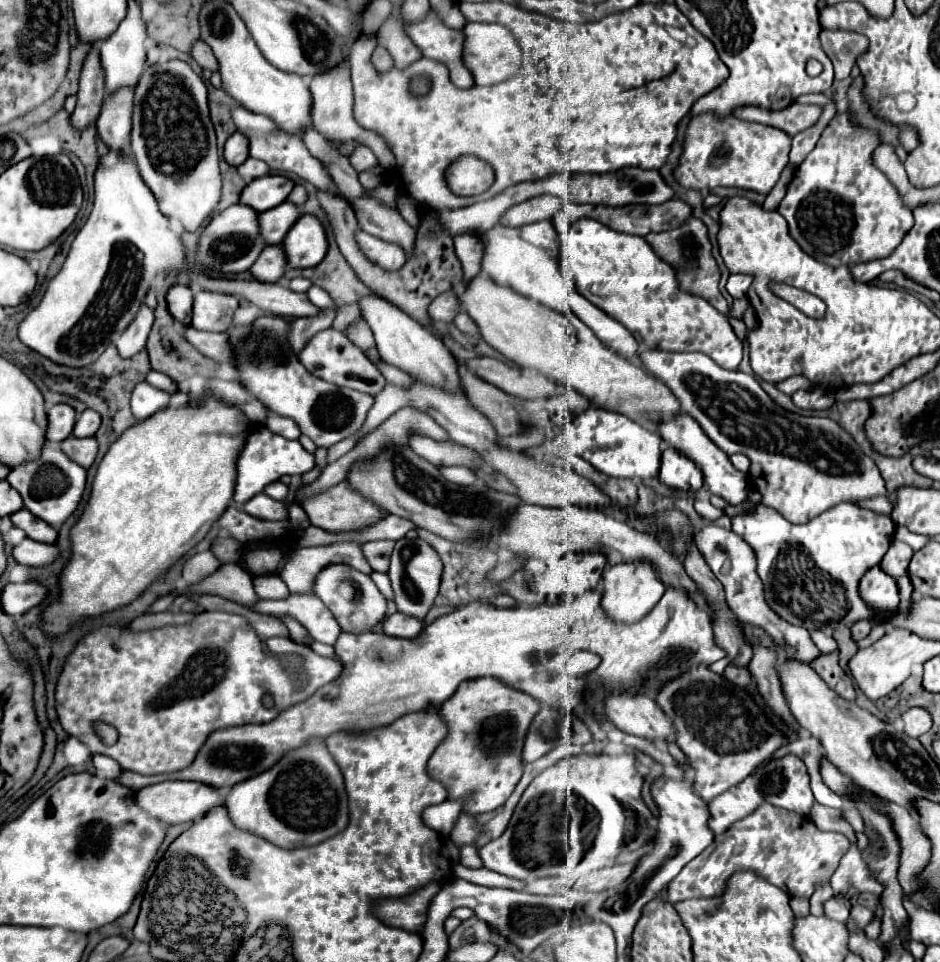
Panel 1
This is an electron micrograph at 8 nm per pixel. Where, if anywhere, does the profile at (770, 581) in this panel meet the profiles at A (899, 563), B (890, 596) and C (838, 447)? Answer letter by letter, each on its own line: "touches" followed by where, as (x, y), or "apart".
A: touches (886, 552)
B: touches (861, 597)
C: touches (807, 521)

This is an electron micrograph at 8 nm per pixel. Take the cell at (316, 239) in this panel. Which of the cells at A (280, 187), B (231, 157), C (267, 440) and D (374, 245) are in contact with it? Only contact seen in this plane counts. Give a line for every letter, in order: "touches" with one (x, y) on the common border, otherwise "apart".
A: apart
B: apart
C: apart
D: apart

